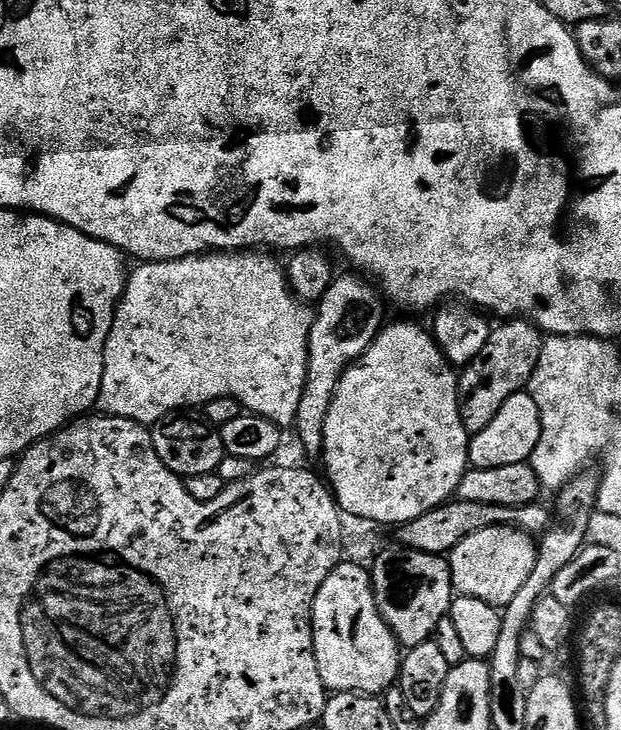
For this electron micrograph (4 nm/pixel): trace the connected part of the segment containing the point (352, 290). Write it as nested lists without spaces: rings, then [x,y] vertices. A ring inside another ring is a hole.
[[[337,275],[333,279],[330,290],[326,290],[320,300],[320,313],[315,313],[308,339],[308,377],[302,390],[302,402],[298,402],[294,431],[300,435],[301,446],[316,457],[324,451],[326,414],[330,414],[330,402],[338,390],[342,374],[376,341],[386,320],[380,309],[381,293],[363,275],[352,275],[356,276]]]

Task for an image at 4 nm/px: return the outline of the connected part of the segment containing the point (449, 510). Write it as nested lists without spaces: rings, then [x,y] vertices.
[[[456,498],[447,504],[439,504],[434,510],[422,514],[422,518],[414,518],[410,522],[399,525],[399,543],[403,547],[413,548],[419,552],[444,556],[451,554],[454,546],[458,546],[458,542],[462,542],[462,538],[470,538],[470,534],[478,534],[478,530],[487,528],[519,528],[521,532],[529,534],[544,534],[548,532],[554,516],[549,509],[548,513],[542,504],[537,502],[523,504],[521,508],[503,508],[482,502],[466,502]]]

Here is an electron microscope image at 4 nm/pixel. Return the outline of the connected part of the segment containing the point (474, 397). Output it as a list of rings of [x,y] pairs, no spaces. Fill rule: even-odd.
[[[527,319],[500,322],[493,327],[486,346],[482,346],[482,354],[469,362],[458,376],[460,417],[466,431],[475,434],[486,430],[486,426],[490,426],[490,421],[494,419],[494,414],[502,410],[506,398],[527,389],[534,374],[534,366],[538,366],[541,343],[540,329]]]

